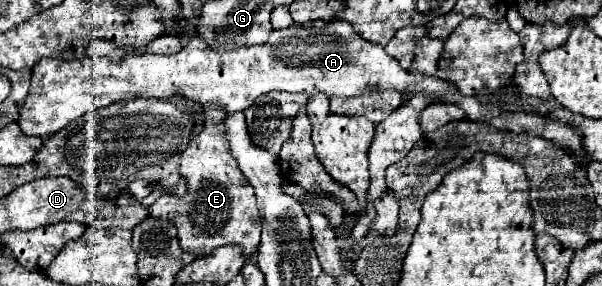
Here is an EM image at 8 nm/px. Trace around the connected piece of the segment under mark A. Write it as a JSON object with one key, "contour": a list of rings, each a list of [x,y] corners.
{"contour":[[[322,20],[310,22],[308,26],[292,24],[284,30],[272,30],[266,44],[238,48],[238,52],[210,52],[200,36],[192,36],[188,44],[172,56],[126,54],[120,62],[112,62],[106,56],[94,60],[42,58],[32,68],[32,84],[18,126],[28,136],[52,136],[86,112],[128,98],[168,100],[172,96],[184,96],[198,104],[224,104],[226,112],[232,114],[250,108],[258,96],[274,90],[302,92],[312,98],[320,92],[328,96],[358,96],[374,88],[410,90],[414,94],[426,90],[438,104],[458,104],[474,122],[488,122],[496,128],[510,128],[512,132],[530,132],[572,148],[574,156],[584,156],[582,138],[574,128],[570,130],[568,124],[558,124],[556,120],[532,112],[504,114],[498,106],[482,104],[476,96],[462,96],[454,84],[444,84],[444,80],[438,80],[436,76],[410,76],[396,60],[386,56],[382,46],[354,36],[350,24]]]}

